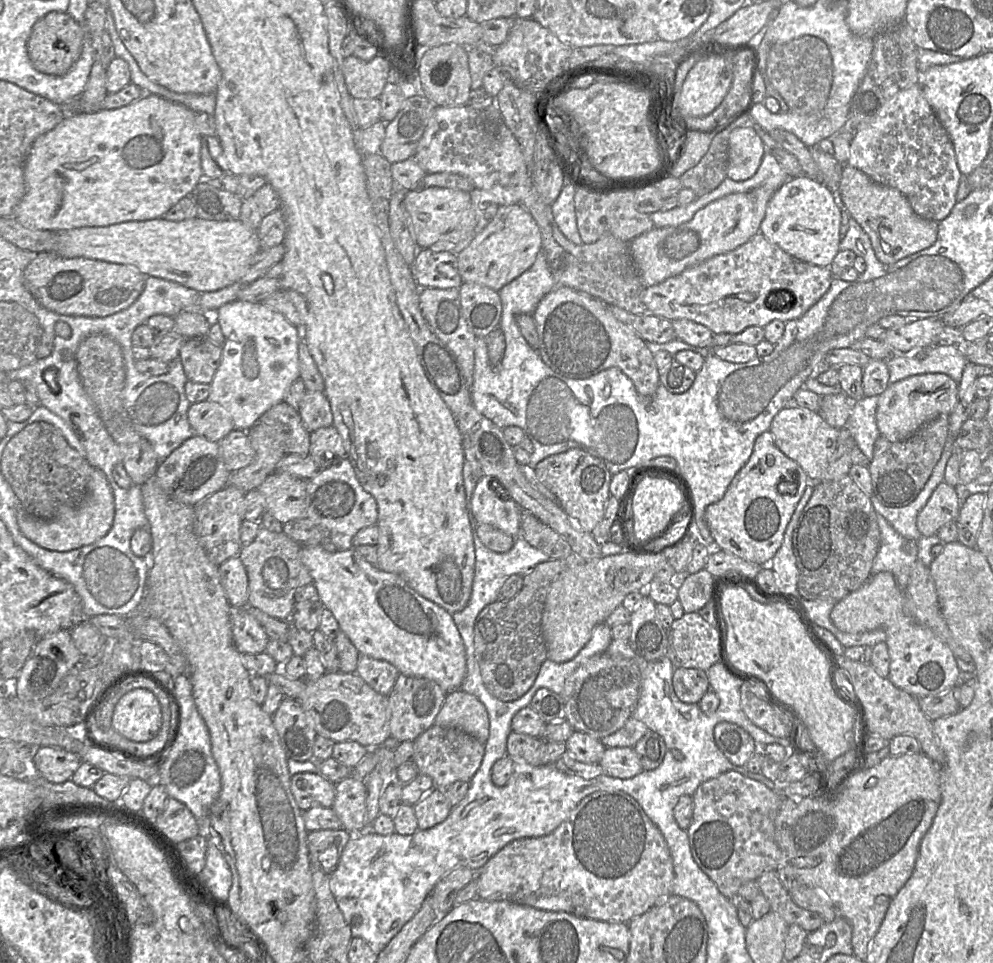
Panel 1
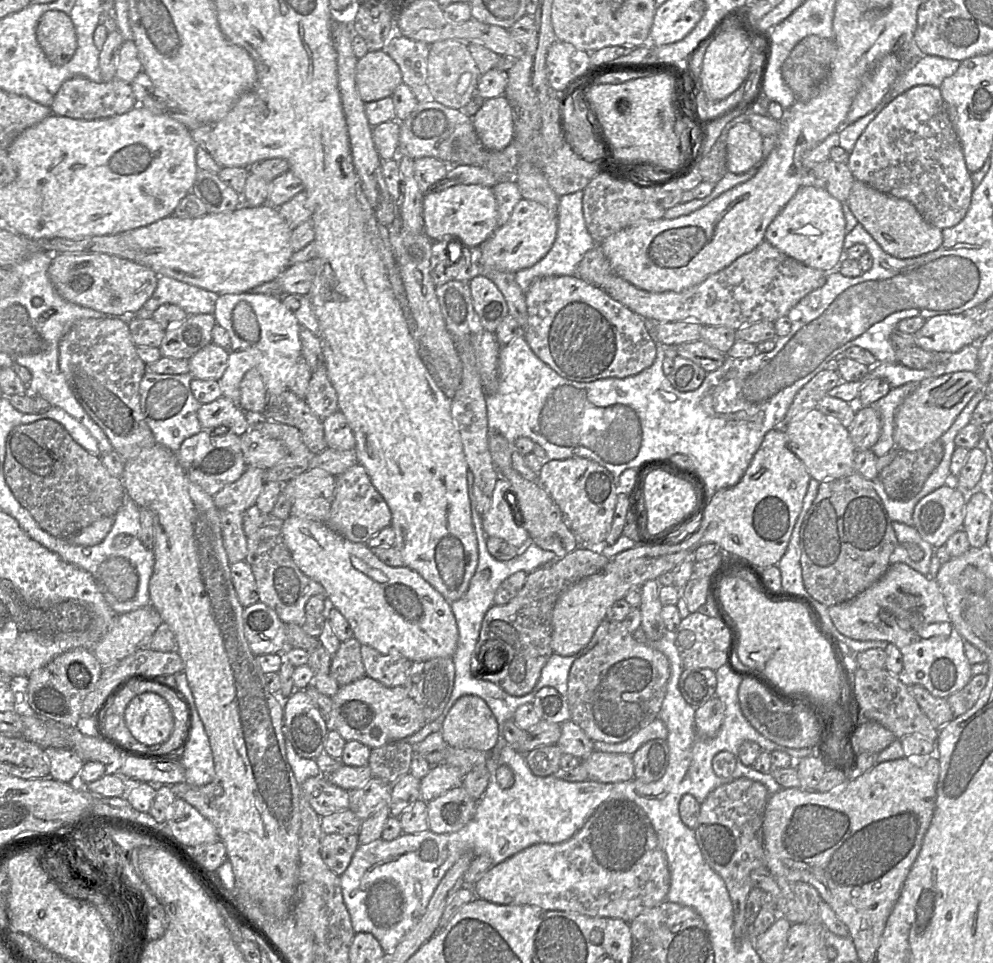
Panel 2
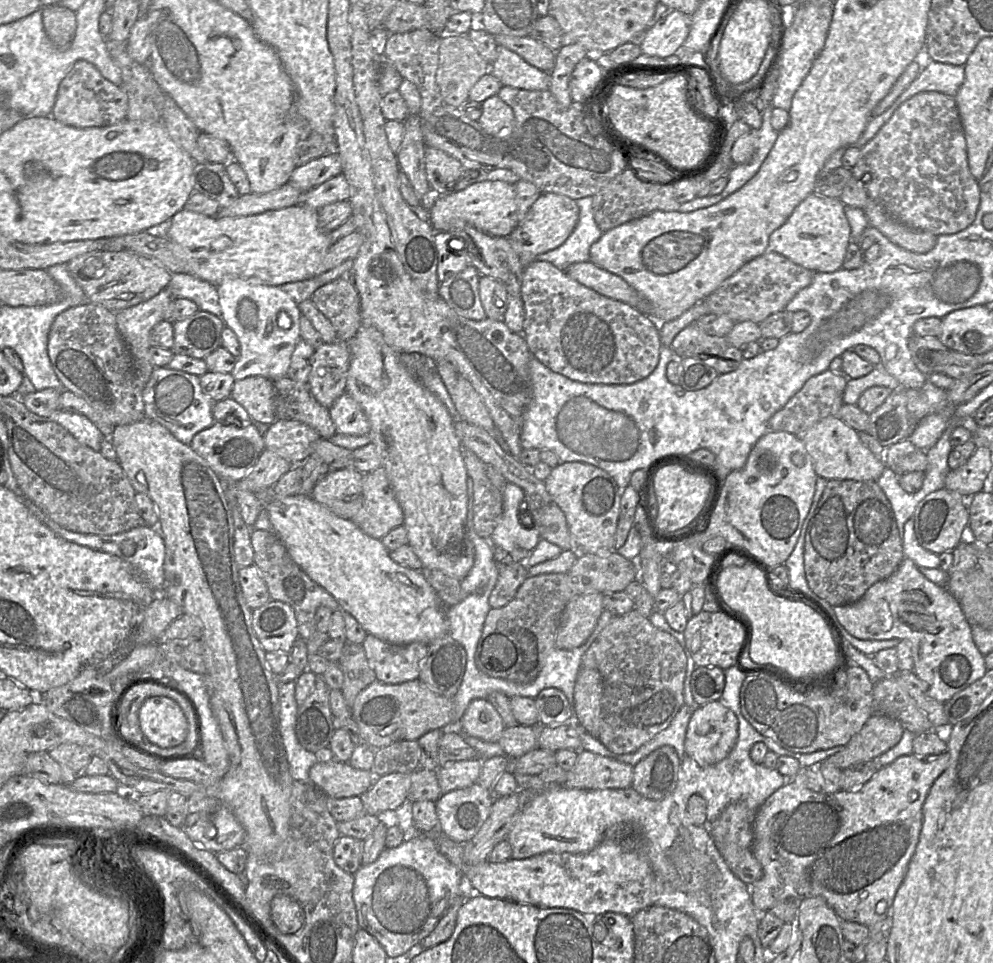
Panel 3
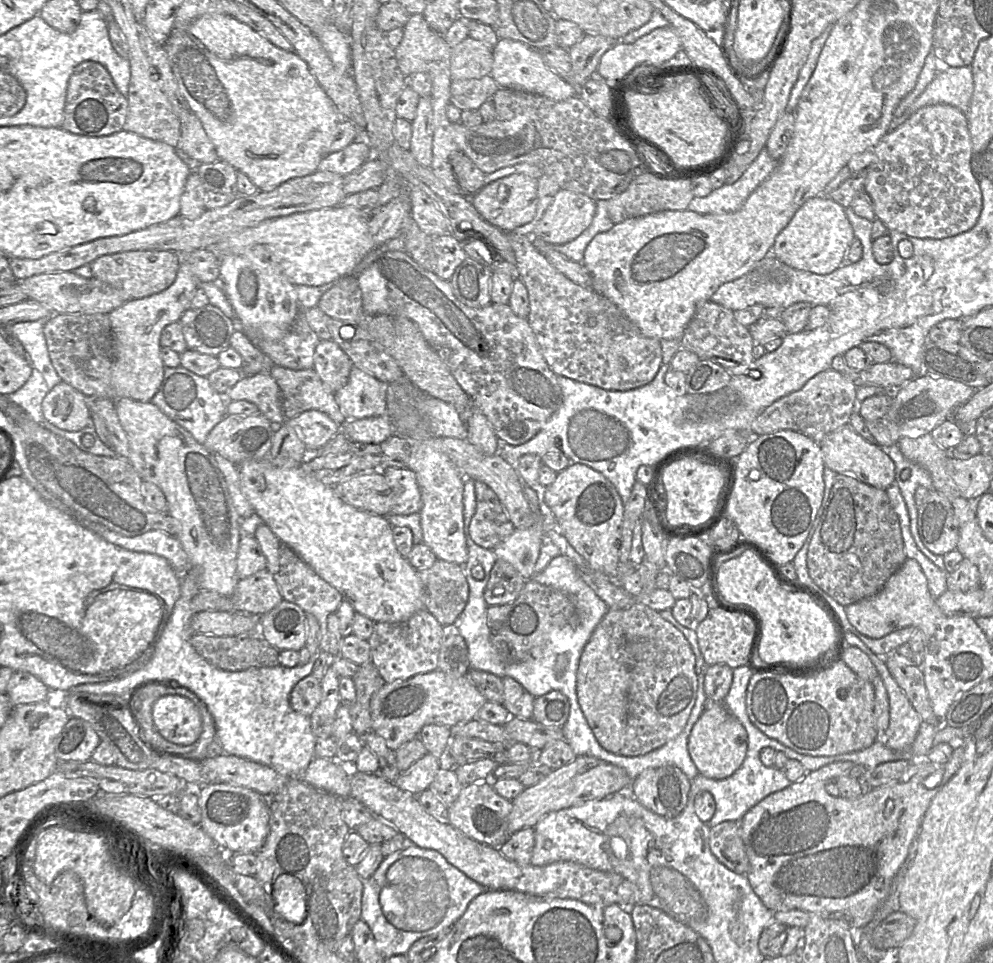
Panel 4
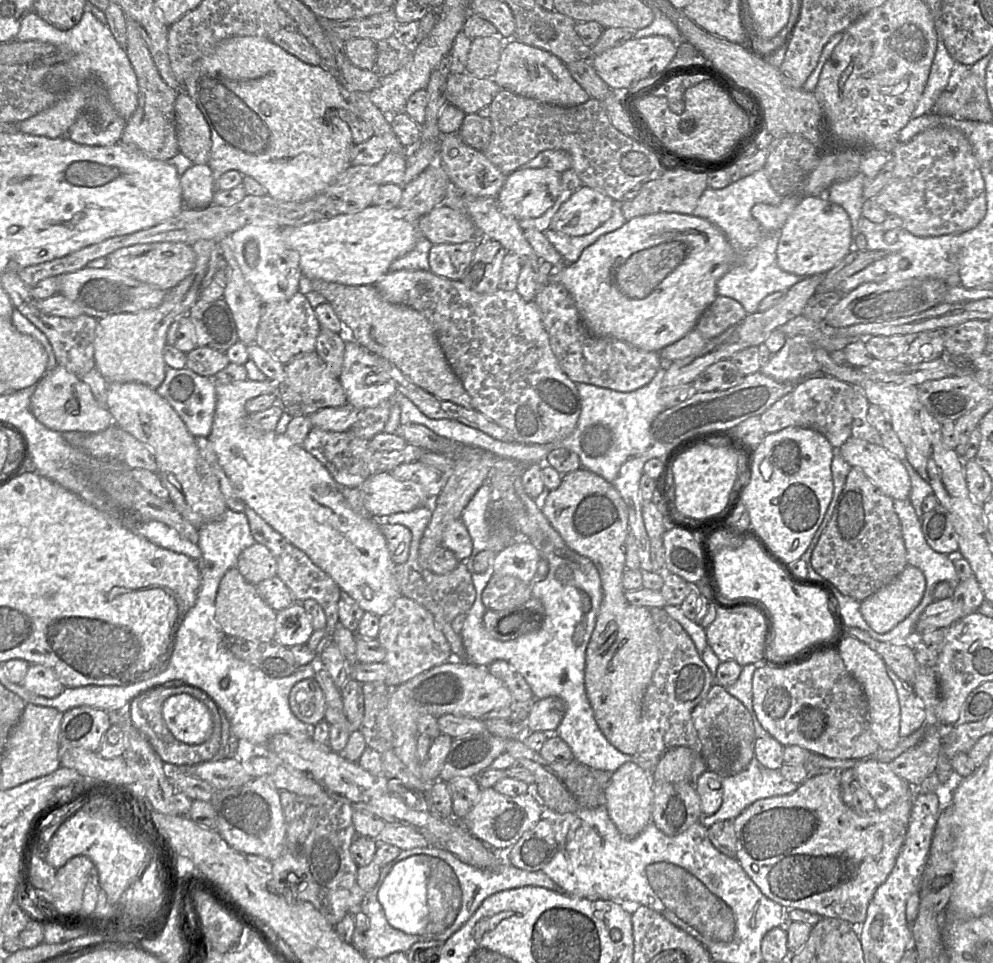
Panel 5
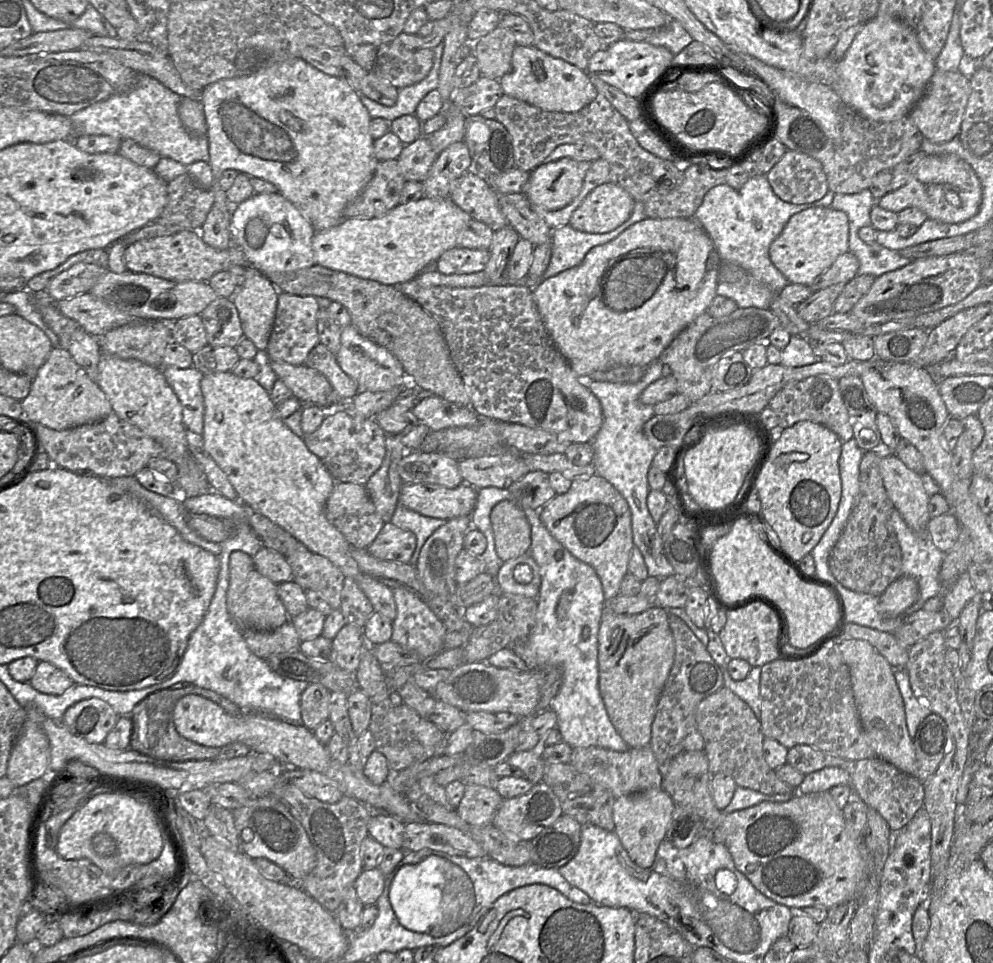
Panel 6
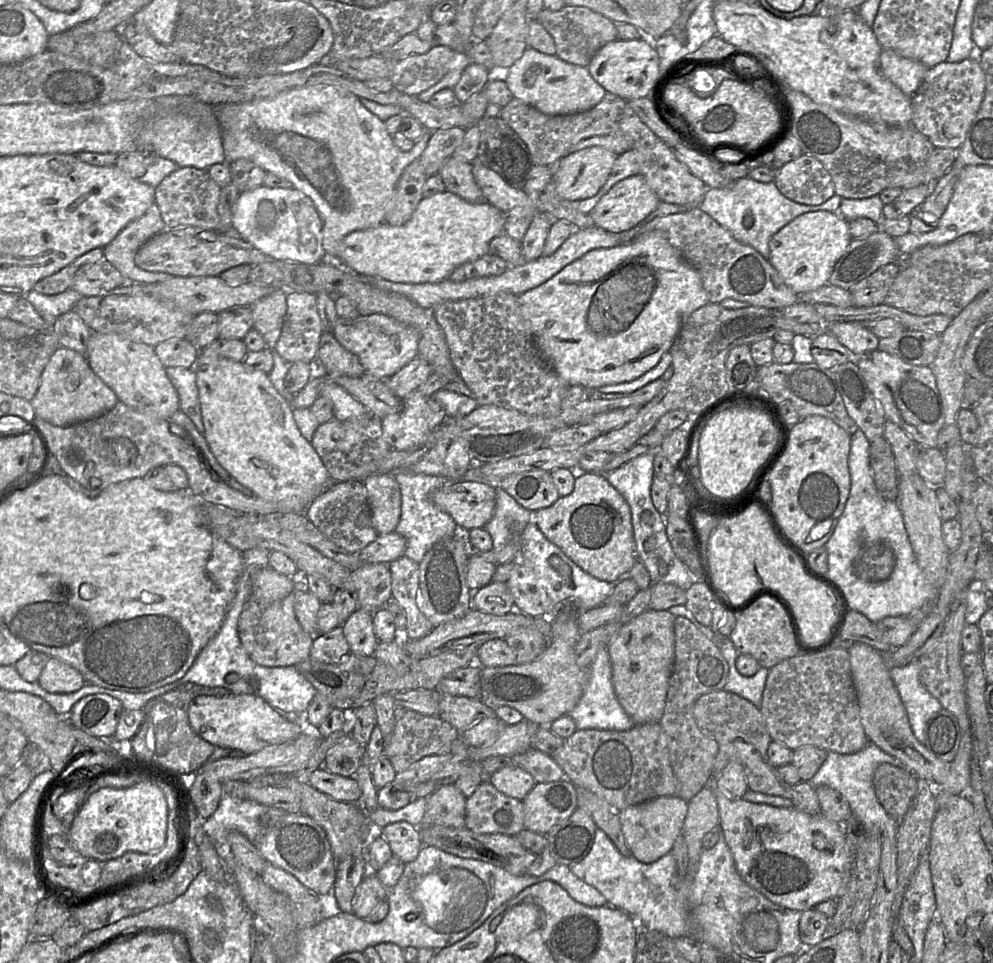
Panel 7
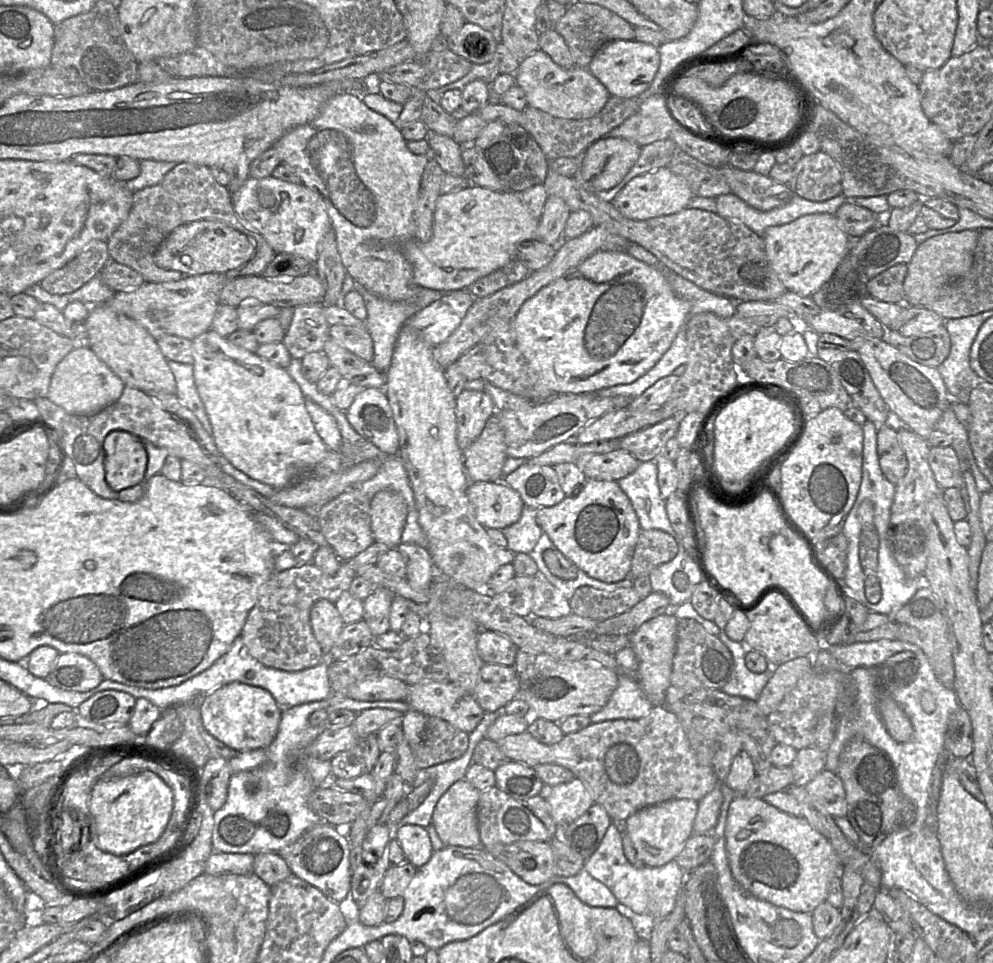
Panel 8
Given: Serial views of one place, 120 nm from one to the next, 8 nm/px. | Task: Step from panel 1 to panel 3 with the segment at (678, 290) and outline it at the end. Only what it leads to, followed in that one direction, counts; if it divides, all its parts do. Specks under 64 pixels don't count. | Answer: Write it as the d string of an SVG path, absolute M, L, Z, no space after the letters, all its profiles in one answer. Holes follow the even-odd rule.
M766 251L727 278L703 301L709 313L727 315L735 323L744 321L759 323L771 314L785 310L791 299L801 289L811 284L814 273L817 272L799 266L778 253ZM592 262L571 264L565 273L571 279L606 297L624 302L644 315L651 317L651 304L621 277Z

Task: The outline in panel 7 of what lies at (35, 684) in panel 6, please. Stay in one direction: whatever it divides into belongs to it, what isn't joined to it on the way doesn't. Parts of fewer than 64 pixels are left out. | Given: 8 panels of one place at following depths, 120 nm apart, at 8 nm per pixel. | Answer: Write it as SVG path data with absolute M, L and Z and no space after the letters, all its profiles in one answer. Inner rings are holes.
M51 657L44 666L37 682L50 693L76 692L86 684L85 678L77 669Z

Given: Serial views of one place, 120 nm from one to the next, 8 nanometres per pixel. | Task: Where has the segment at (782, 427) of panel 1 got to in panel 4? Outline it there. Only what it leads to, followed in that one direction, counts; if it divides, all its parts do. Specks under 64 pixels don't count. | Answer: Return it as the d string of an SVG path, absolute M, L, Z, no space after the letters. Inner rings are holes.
M849 424L830 432L819 445L825 466L838 474L850 474L868 485L884 490L895 482L895 464L886 448L869 443Z

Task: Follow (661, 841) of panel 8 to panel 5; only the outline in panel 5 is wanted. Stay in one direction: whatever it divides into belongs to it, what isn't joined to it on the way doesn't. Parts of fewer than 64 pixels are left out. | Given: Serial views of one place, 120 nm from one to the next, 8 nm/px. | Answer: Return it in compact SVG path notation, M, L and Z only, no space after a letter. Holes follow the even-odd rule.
M631 762L612 773L605 793L605 807L618 831L627 839L638 836L652 822L653 773Z

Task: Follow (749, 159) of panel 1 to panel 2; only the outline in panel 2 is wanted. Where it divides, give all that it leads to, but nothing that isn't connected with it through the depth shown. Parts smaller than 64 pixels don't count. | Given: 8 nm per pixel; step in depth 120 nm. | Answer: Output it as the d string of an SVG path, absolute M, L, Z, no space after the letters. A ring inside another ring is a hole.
M740 123L728 132L727 170L743 174L761 160L763 136L749 123Z

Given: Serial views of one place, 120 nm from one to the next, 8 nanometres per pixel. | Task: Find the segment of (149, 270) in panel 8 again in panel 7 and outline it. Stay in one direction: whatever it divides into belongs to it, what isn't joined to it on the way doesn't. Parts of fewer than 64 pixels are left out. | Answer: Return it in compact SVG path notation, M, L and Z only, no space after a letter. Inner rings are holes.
M153 204L141 217L129 223L104 249L109 261L128 282L155 283L171 279L168 273L150 272L135 264L137 251L147 241L166 230L159 207Z

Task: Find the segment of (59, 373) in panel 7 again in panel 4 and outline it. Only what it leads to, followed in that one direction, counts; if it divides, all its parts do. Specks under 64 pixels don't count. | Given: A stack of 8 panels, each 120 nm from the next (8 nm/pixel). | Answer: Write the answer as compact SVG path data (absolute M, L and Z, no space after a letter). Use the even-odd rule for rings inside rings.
M61 381L51 388L42 401L42 413L47 421L67 431L79 431L93 425L87 397Z

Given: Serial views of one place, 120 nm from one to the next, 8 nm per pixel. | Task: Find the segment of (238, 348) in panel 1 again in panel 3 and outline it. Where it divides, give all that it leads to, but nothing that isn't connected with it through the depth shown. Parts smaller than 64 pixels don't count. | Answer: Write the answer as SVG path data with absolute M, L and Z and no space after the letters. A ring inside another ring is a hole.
M227 277L217 285L221 318L237 336L240 355L230 374L234 380L263 376L275 381L287 374L291 355L300 336L298 304L279 286L252 284L239 277Z

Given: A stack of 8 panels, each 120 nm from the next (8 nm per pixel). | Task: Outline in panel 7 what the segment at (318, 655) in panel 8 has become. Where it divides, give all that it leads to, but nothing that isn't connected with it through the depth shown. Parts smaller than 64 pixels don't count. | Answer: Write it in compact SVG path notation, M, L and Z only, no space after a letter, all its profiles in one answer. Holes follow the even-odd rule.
M396 531L379 535L378 538L359 552L365 563L389 564L404 555L406 539ZM299 574L292 578L294 590L283 600L263 606L250 597L244 605L238 621L238 635L249 657L265 667L294 666L310 657L314 636L306 632L294 613L294 599L297 591L307 591L305 577Z

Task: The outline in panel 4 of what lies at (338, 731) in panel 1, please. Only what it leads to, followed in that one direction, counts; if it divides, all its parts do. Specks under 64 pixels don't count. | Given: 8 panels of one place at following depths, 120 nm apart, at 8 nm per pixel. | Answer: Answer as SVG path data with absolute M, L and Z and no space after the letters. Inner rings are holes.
M440 670L417 674L404 681L385 683L371 701L371 718L373 732L381 736L393 751L404 743L416 738L420 730L429 724L454 725L475 719L476 714L487 702L476 686L467 676L454 677Z

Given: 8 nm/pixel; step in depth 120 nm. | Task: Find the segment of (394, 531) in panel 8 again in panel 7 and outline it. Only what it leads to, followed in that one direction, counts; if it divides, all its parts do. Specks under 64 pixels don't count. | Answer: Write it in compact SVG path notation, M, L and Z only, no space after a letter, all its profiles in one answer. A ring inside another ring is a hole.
M376 474L363 481L372 514L372 523L379 535L395 531L401 516L402 496L393 474Z

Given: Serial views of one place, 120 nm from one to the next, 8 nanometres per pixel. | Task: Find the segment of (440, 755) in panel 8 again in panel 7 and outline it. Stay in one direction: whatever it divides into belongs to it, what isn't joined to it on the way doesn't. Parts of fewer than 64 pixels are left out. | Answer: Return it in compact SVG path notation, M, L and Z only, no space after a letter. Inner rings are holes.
M407 709L404 715L396 720L392 733L385 737L383 755L390 760L396 773L399 773L426 756L450 753L453 742L460 737L461 732L440 716L427 716Z

